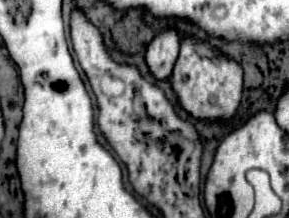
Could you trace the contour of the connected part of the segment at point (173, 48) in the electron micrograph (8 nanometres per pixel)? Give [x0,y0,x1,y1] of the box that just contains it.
[145,27,181,79]

